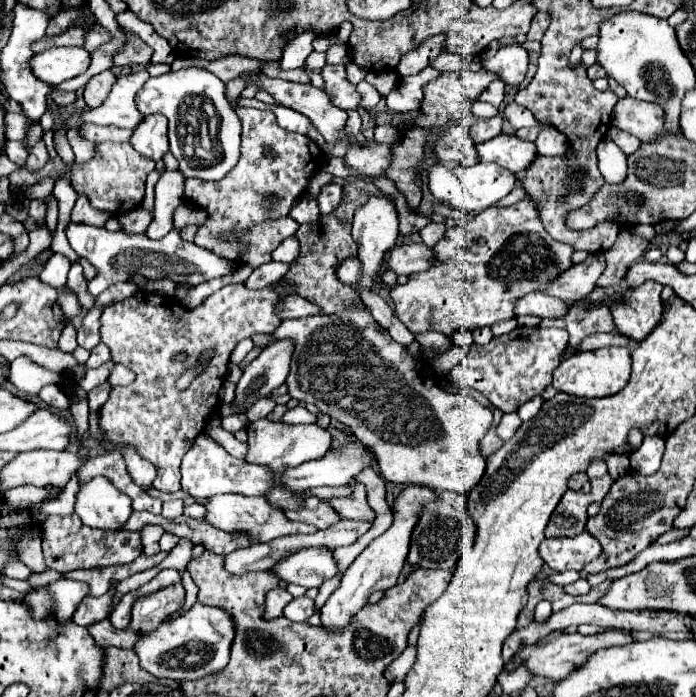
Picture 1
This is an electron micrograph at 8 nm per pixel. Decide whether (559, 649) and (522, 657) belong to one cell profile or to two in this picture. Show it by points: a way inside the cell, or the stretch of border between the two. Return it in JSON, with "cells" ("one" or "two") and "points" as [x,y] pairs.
{"cells":"one","points":[[541,653]]}

